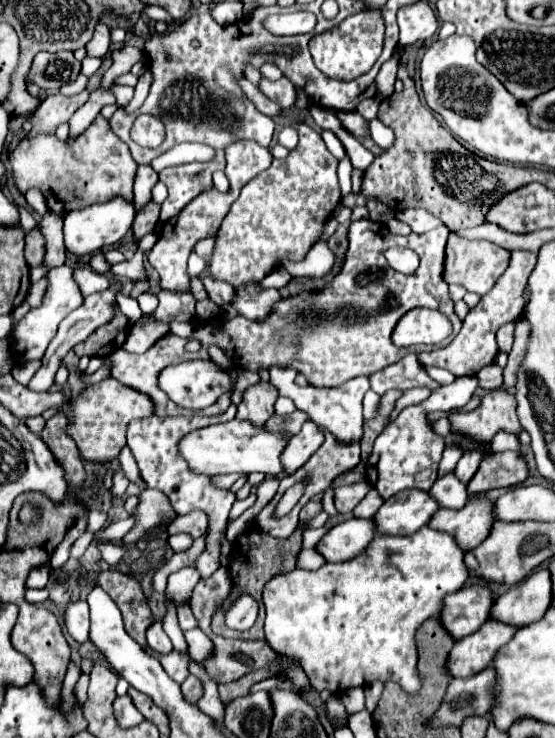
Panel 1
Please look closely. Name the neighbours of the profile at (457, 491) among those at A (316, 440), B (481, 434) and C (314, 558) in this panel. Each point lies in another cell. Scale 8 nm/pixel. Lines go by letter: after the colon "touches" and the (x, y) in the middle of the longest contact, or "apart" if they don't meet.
A: apart
B: apart
C: apart

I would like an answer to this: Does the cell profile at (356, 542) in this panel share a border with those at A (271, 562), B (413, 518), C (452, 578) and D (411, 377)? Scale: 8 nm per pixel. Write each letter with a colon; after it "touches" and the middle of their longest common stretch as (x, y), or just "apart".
A: apart
B: touches (376, 525)
C: touches (354, 556)
D: apart

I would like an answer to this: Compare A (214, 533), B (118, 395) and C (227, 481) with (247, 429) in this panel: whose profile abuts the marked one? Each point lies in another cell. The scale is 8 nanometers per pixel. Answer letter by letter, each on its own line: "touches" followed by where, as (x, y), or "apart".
A: touches (184, 456)
B: apart
C: touches (230, 473)

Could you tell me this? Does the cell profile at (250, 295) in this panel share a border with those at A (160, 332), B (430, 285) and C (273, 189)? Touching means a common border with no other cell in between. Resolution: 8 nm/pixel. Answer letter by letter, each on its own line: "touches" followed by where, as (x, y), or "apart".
A: apart
B: touches (265, 317)
C: touches (246, 284)

